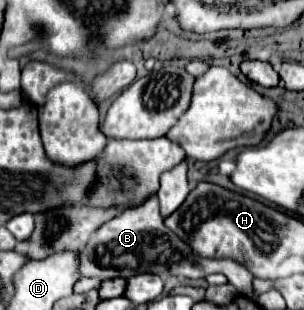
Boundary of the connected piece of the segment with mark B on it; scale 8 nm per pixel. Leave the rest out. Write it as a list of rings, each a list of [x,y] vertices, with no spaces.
[[[149,198],[135,210],[125,210],[119,216],[105,222],[99,230],[93,232],[85,248],[79,250],[79,274],[83,278],[125,278],[127,264],[131,266],[129,270],[137,274],[151,272],[159,276],[173,274],[183,278],[205,278],[213,272],[221,272],[239,290],[239,294],[249,294],[249,286],[253,280],[253,276],[233,260],[207,260],[191,254],[191,248],[185,242],[181,242],[169,228],[165,228],[159,216],[157,198]]]

